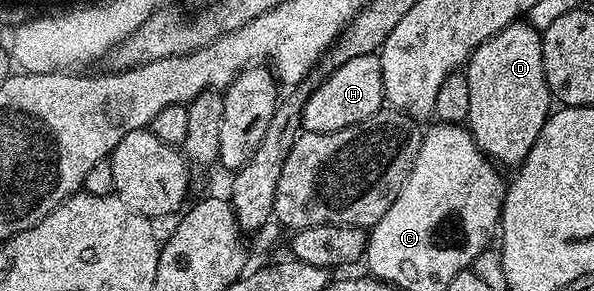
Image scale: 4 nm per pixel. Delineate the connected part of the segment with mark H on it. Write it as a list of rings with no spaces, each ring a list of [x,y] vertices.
[[[363,54],[351,58],[351,62],[343,62],[343,66],[329,73],[314,87],[301,107],[301,126],[304,131],[319,134],[338,132],[371,118],[376,112],[382,111],[385,103],[381,57],[377,54]]]

